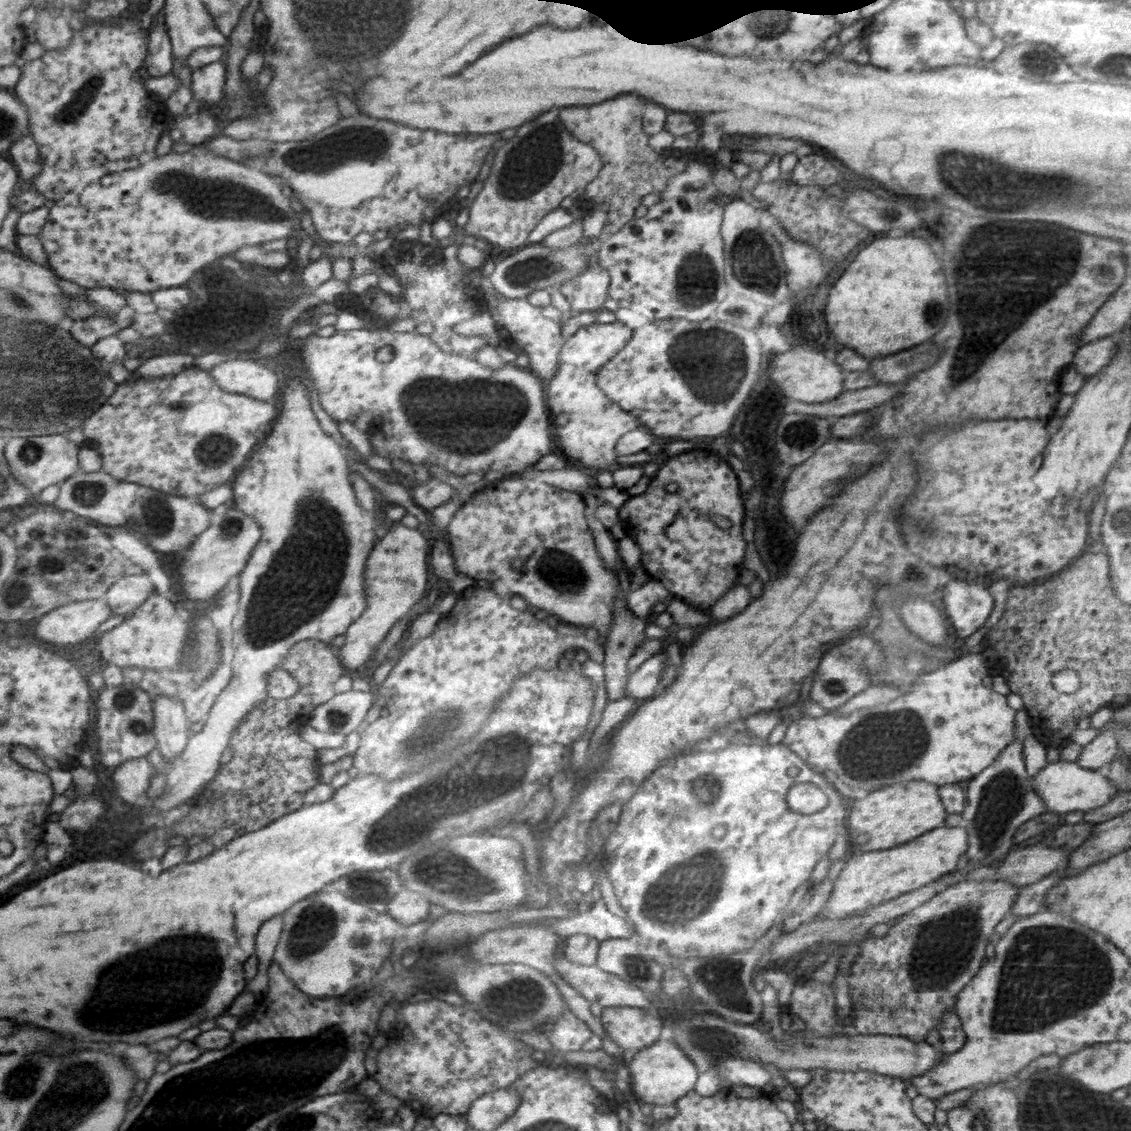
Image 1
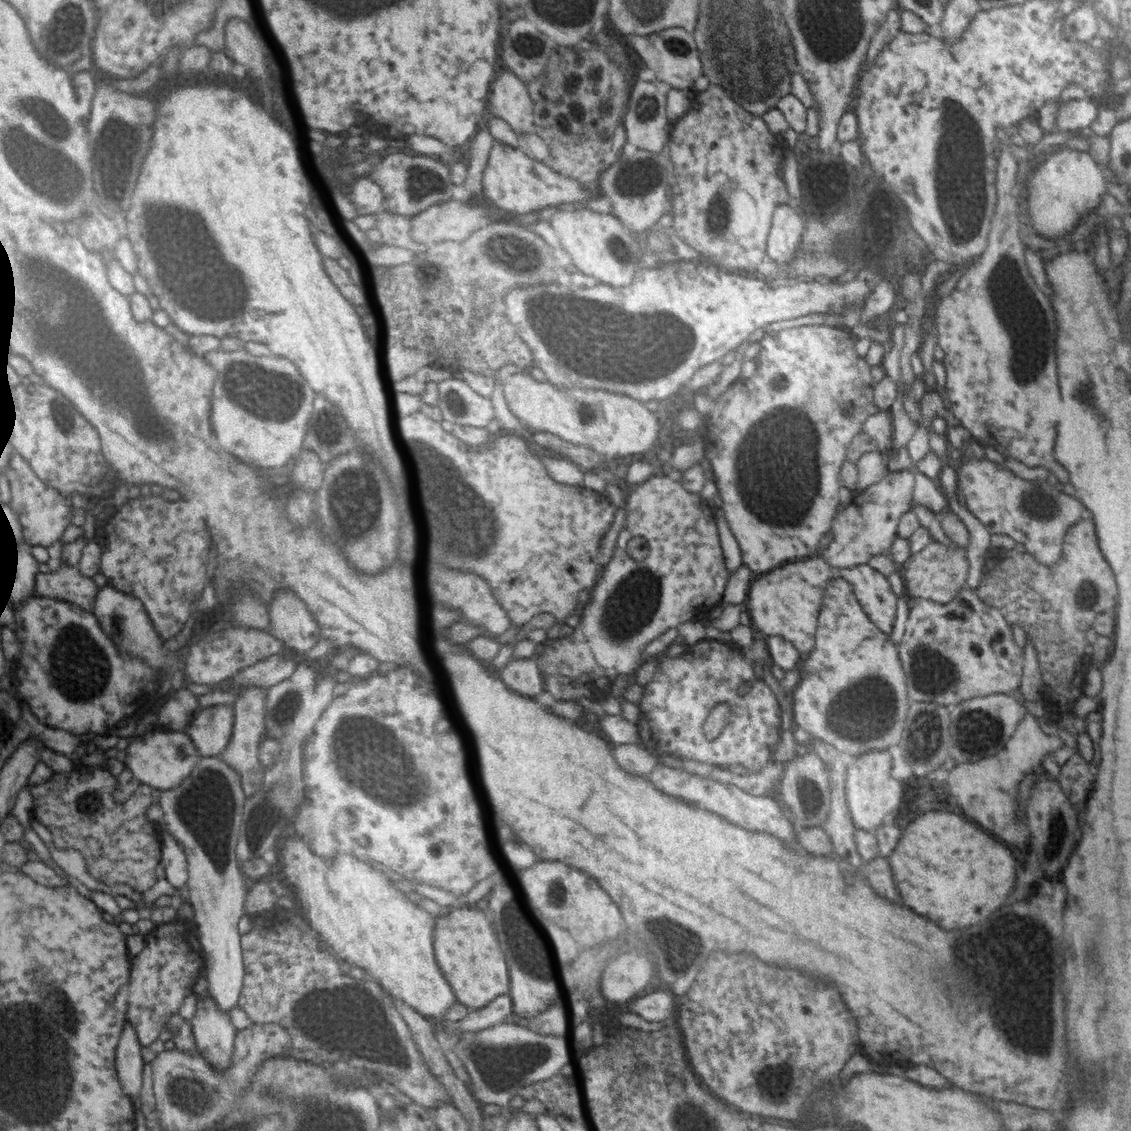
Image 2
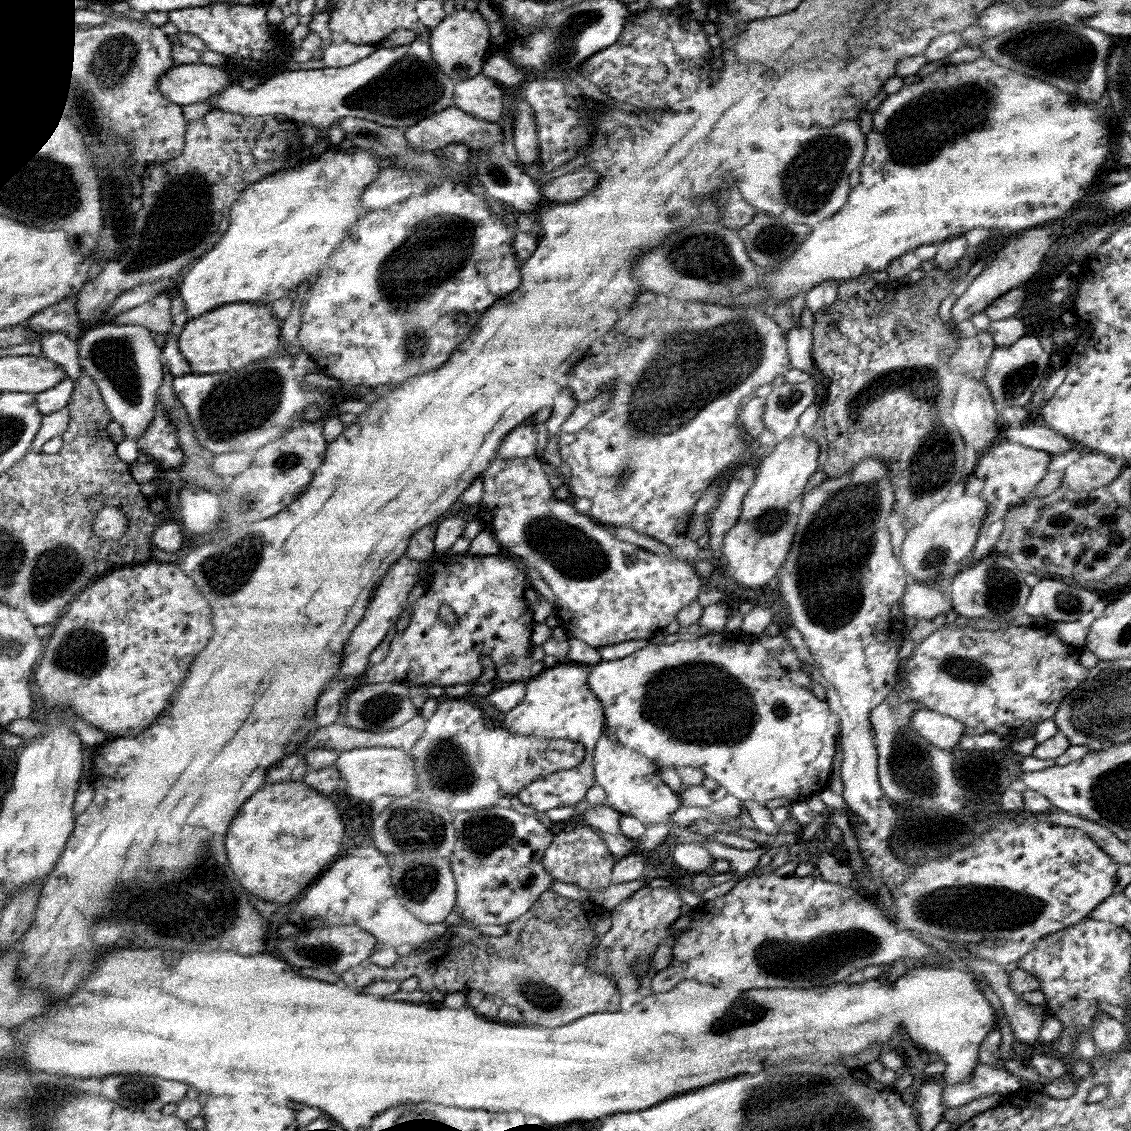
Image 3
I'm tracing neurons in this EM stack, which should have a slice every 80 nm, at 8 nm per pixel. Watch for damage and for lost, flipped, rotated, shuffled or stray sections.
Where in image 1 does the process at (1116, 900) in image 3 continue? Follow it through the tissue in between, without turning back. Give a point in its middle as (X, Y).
(24, 152)

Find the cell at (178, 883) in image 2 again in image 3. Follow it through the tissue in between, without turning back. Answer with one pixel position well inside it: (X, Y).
(343, 55)

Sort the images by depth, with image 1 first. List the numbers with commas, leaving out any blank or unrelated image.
1, 2, 3

